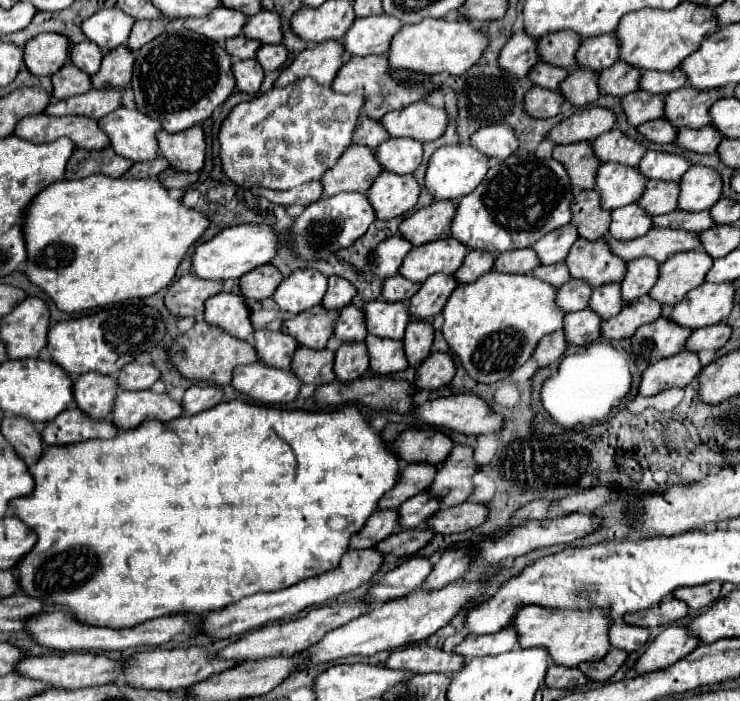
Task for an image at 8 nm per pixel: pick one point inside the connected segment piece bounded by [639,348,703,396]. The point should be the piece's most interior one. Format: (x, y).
(679, 370)

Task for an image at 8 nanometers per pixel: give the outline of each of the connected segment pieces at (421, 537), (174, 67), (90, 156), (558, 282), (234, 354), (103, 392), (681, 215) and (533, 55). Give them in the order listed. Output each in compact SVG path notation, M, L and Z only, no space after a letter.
M403 528L401 532L395 532L393 536L385 538L377 548L385 554L393 554L397 558L417 554L423 546L427 546L433 540L435 532L431 528Z
M183 30L177 34L165 32L165 34L157 36L155 40L151 40L149 44L145 44L135 54L133 80L131 80L131 88L135 92L135 104L143 114L161 120L163 130L167 130L167 132L187 130L187 128L211 118L213 110L231 96L231 92L235 90L235 78L233 78L231 66L233 66L233 60L225 52L223 42L213 42L205 36L199 36L189 30Z
M103 148L103 150L93 150L93 152L75 150L67 164L65 178L73 180L73 178L91 176L91 174L107 174L111 178L121 178L131 166L133 162L125 160L123 156L113 154L113 148Z
M561 262L561 264L551 264L551 266L537 266L531 274L535 276L535 278L539 278L539 280L545 280L545 282L549 282L549 284L553 284L553 286L557 286L557 288L561 288L567 280L569 280L569 276L567 276L567 266Z
M197 322L189 332L181 334L171 350L169 350L169 360L177 366L177 370L193 380L203 380L203 382L215 382L215 384L229 384L233 378L233 368L239 364L251 364L257 362L259 356L253 348L253 344L245 340L237 340L229 336L227 332L221 332L221 328L213 328L211 324Z
M87 372L79 376L73 384L75 404L93 418L107 418L111 414L117 390L117 380L99 372Z
M701 210L701 212L669 212L663 216L653 216L653 226L665 226L665 228L681 228L689 232L703 232L715 226L711 212Z
M519 30L503 46L499 66L517 78L525 78L539 60L537 40L533 40L533 36L525 36L525 30Z

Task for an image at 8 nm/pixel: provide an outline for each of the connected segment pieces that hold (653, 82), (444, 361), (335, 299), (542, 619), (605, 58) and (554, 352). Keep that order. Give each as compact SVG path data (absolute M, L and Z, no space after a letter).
M675 68L673 72L645 70L641 76L641 90L651 94L669 94L685 84L687 84L687 76L681 68Z
M433 352L427 356L419 370L417 370L417 380L415 386L419 390L437 390L441 386L447 386L455 376L455 362L451 354L445 352Z
M331 276L327 294L323 298L323 306L331 308L331 310L341 310L343 306L353 302L355 294L357 292L355 292L355 288L353 288L353 284L349 280L339 278L339 276Z
M523 606L513 620L521 648L545 648L557 666L575 668L581 662L601 660L609 652L607 608L593 610L547 610L541 606Z
M611 32L609 36L597 36L593 40L583 40L577 50L579 66L591 68L595 72L609 68L617 60L619 60L619 40L615 32Z
M557 330L549 336L545 336L539 346L535 348L533 352L533 358L539 362L539 366L547 366L547 364L553 364L555 360L559 360L565 350L567 350L567 340L565 340L565 332L563 330Z

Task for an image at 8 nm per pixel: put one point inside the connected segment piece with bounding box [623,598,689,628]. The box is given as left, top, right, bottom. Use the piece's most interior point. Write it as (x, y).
(669, 611)

